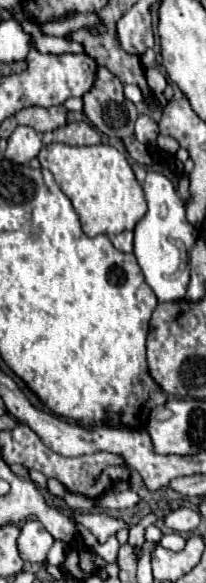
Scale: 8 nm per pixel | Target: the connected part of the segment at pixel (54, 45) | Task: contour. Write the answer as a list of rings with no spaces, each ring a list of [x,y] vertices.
[[[24,22],[26,32],[34,36],[34,46],[40,52],[50,52],[50,54],[66,54],[66,52],[82,52],[82,44],[68,40],[68,38],[54,38],[46,36],[38,24],[34,22]]]

